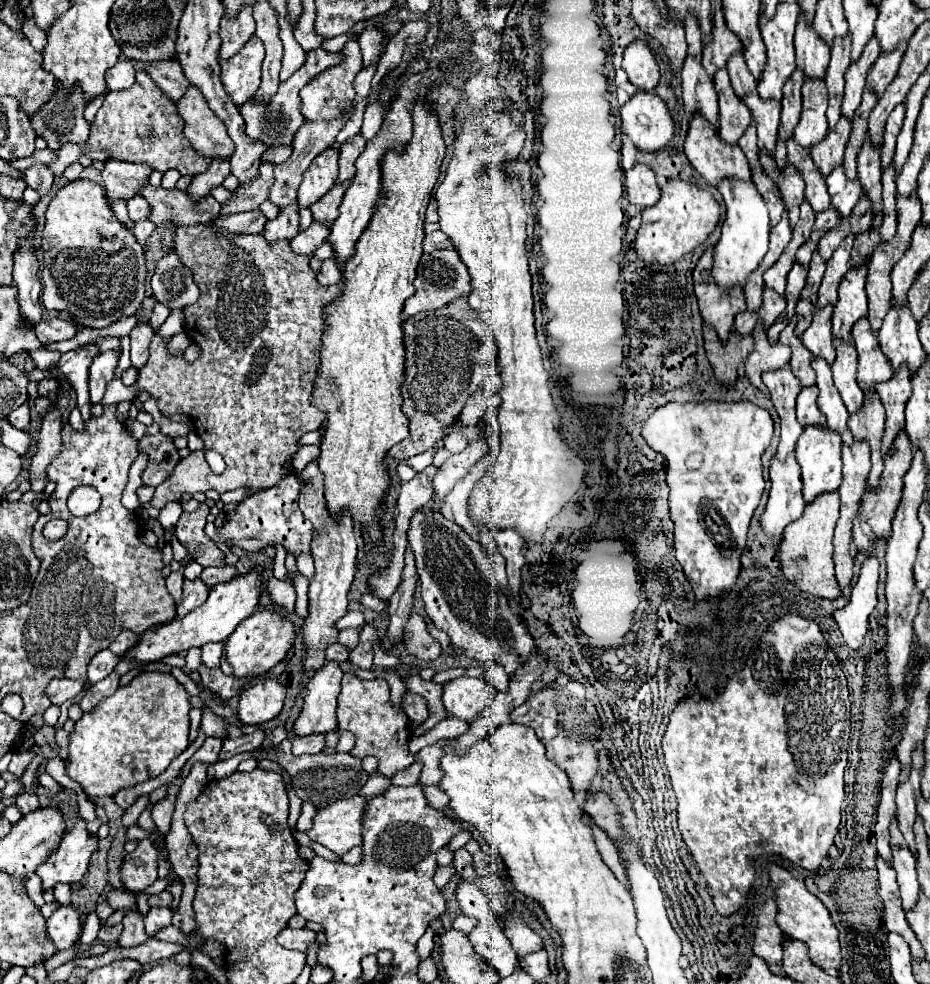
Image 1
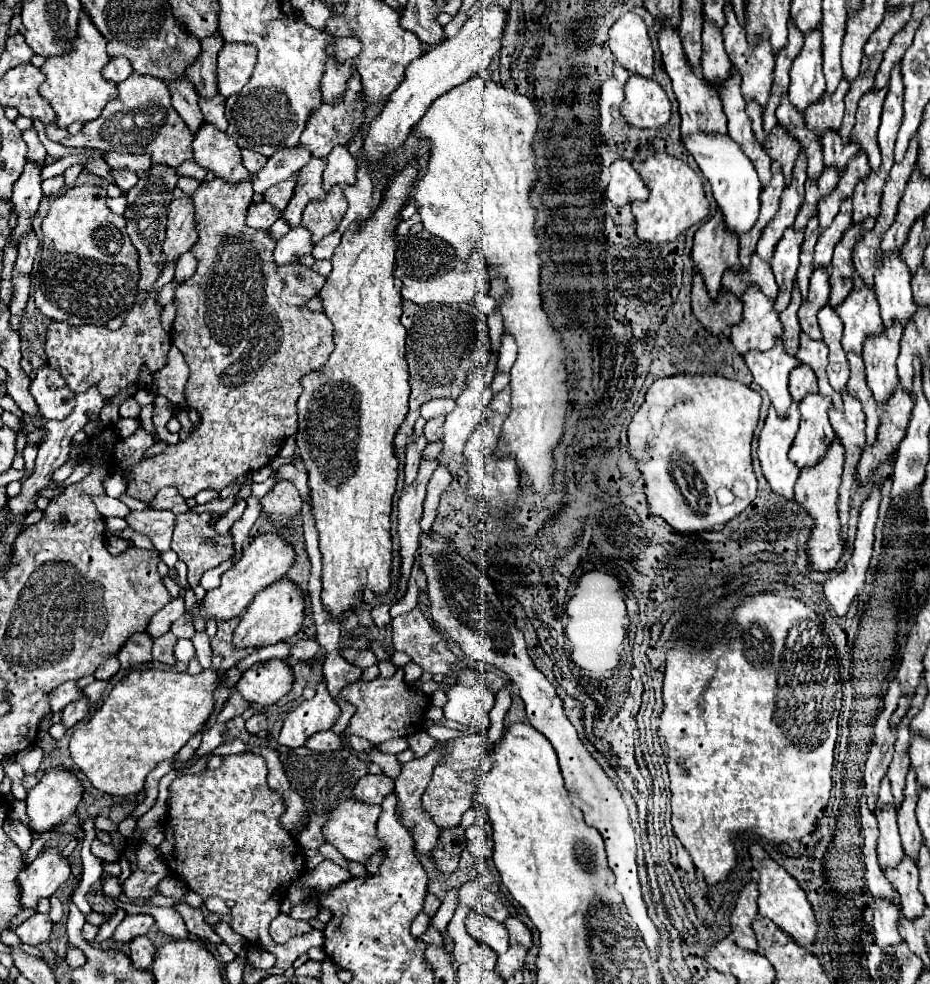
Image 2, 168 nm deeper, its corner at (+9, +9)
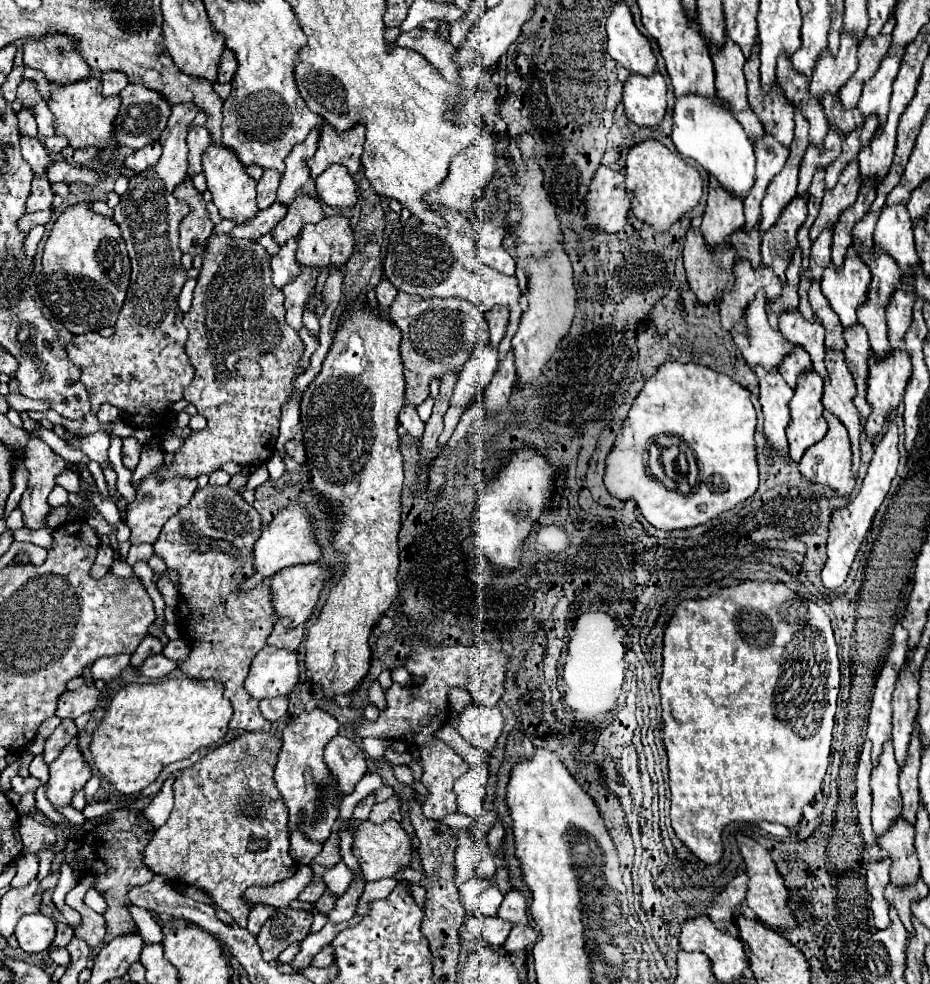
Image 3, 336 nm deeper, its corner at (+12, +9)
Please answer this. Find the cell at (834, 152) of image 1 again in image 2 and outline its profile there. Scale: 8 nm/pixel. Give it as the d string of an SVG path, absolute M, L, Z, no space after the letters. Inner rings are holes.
M841 79L835 95L831 97L823 97L819 103L815 103L815 107L809 107L803 117L805 117L805 125L809 129L813 129L817 133L817 137L821 137L825 131L837 131L841 127L841 119L843 119L843 109L845 109L845 93L849 89L849 83L845 79Z

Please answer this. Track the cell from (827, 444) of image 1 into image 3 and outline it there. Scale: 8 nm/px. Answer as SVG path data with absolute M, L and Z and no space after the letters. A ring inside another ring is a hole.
M808 369L800 373L800 379L794 387L794 397L788 401L790 407L790 423L786 427L786 437L790 445L790 457L800 461L804 451L818 443L826 433L826 419L822 417L822 389L824 379Z

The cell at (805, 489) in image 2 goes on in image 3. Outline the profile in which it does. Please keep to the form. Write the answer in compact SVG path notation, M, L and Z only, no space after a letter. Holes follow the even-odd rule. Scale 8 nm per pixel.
M824 409L824 419L828 421L828 433L816 445L808 447L808 451L804 453L804 457L800 461L800 471L808 479L812 479L820 485L828 485L834 491L838 491L840 495L848 495L854 489L854 479L856 479L856 475L852 471L852 449L850 449L848 431L844 429L842 421L828 409Z

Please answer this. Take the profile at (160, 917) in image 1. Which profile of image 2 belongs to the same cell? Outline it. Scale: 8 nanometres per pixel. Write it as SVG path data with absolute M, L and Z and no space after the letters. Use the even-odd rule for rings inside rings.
M127 913L123 923L115 929L113 939L121 943L129 943L135 935L147 935L153 923L155 919L149 913Z

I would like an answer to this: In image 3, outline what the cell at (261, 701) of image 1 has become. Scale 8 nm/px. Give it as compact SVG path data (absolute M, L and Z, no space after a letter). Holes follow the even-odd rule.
M266 645L254 657L244 687L260 701L266 697L288 695L296 687L298 677L298 653Z

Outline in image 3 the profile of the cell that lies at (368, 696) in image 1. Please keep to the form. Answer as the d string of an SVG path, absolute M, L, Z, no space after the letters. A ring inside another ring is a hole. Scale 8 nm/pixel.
M414 637L412 647L414 655L408 659L406 669L412 675L422 677L424 683L410 687L400 687L398 683L392 683L392 687L386 691L386 711L380 713L376 723L364 719L358 733L360 737L384 735L388 739L400 739L422 749L422 759L418 761L418 765L422 765L424 769L422 785L430 791L430 795L426 797L426 805L422 805L422 813L428 819L438 821L448 813L456 813L456 795L452 791L452 785L468 771L468 763L450 745L436 737L440 727L449 719L448 693L458 685L458 667L450 667L450 647L428 647L422 637Z

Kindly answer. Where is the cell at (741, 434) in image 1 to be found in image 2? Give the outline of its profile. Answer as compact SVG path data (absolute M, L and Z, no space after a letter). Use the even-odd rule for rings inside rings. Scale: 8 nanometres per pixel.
M673 375L667 379L655 381L647 389L647 397L633 421L627 429L643 429L637 433L629 433L629 453L639 461L639 469L647 487L649 511L653 515L663 517L677 533L695 539L697 533L713 529L715 525L725 525L733 517L737 517L753 499L757 491L757 479L751 467L751 439L753 431L759 423L761 411L761 395L743 383L735 383L731 379L723 379L721 375ZM679 463L689 463L695 473L705 483L707 505L705 511L695 511L689 507L685 497L679 491L679 485L673 477L673 467Z

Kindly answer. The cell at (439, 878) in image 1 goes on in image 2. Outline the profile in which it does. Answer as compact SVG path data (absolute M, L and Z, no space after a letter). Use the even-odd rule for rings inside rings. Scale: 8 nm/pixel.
M437 743L427 755L423 757L417 757L417 759L411 759L409 763L403 765L401 769L401 775L395 779L395 793L397 793L397 799L401 803L401 821L403 825L407 825L411 831L413 831L413 837L415 837L415 843L417 843L417 853L425 855L425 857L431 857L431 851L433 847L437 845L437 837L439 837L439 827L433 823L433 819L429 817L429 813L425 813L423 805L421 805L421 795L427 787L427 783L431 781L431 775L433 775L433 769L445 761L445 747L441 743Z

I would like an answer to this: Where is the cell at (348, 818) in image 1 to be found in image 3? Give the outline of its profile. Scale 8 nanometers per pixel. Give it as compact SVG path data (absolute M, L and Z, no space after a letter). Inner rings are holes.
M364 821L362 827L358 827L354 833L352 853L358 859L358 863L362 865L362 873L366 877L366 881L378 881L384 877L394 877L400 869L412 865L412 841L406 835L406 831L400 827L400 823L396 823L396 821L382 823L380 827Z

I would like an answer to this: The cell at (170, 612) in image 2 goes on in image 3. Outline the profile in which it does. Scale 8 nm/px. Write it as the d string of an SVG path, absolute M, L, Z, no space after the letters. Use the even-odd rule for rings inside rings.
M148 635L142 643L140 643L140 647L134 651L134 655L132 655L132 667L140 667L148 657L152 657L152 655L156 655L156 653L162 653L162 643L160 643L160 639L156 639L156 637L152 637L152 635Z

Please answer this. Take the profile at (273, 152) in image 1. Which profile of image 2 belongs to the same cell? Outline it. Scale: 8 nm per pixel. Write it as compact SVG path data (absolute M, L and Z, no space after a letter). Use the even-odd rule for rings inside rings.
M241 149L241 157L243 157L243 165L247 167L249 173L257 173L267 163L267 157L265 155L253 153L249 149Z

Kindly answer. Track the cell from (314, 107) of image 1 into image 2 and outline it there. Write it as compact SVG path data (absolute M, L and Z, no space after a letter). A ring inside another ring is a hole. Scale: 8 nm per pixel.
M353 71L351 79L347 81L347 89L343 93L343 99L339 99L335 103L323 103L319 109L315 109L311 113L307 127L301 135L301 145L311 147L311 153L317 155L317 157L327 157L335 145L347 145L349 139L353 137L353 133L359 129L359 125L365 119L363 105L357 99L359 91L361 91L361 79L359 79L357 71Z

